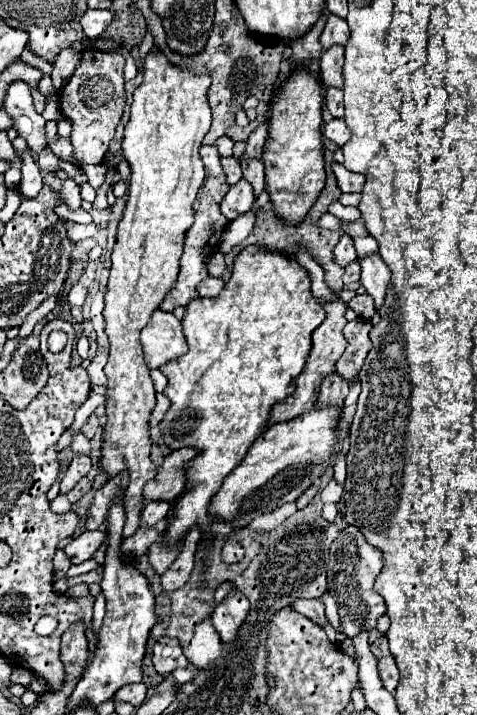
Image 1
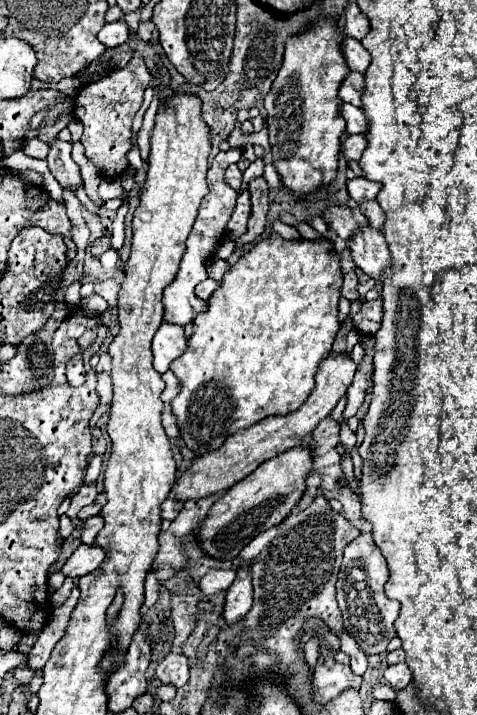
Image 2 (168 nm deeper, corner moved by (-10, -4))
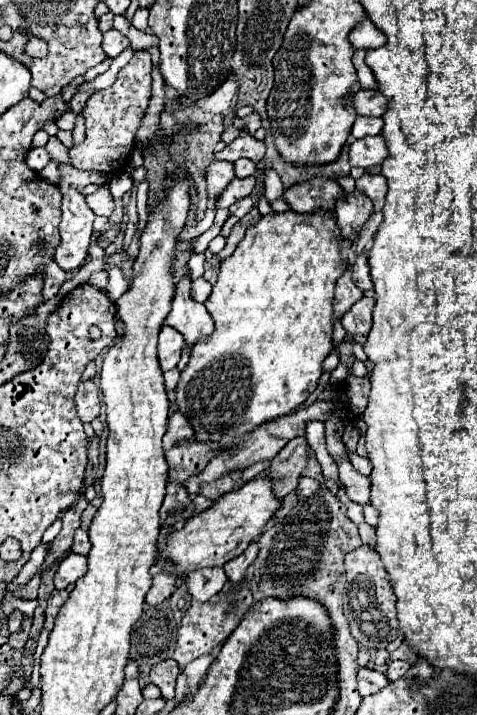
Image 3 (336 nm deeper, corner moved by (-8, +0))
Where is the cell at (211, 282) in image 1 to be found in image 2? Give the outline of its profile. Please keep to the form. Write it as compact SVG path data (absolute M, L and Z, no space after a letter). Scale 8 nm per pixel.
M208 278L208 280L204 280L204 282L200 282L200 284L196 286L196 296L200 296L202 300L208 300L218 286L220 286L220 282Z

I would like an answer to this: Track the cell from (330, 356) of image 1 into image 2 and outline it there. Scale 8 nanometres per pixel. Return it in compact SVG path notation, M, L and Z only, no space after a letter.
M348 352L326 356L320 362L320 368L316 372L316 388L312 390L308 400L298 410L294 410L286 416L270 416L268 420L260 420L260 424L254 424L248 430L240 430L240 432L228 436L228 440L218 450L194 458L192 466L188 470L184 470L172 484L170 496L174 500L186 502L192 498L206 498L210 494L228 490L230 486L234 486L236 482L246 478L264 460L274 458L276 454L300 444L308 434L312 434L316 424L334 410L338 400L346 394L348 386L352 384L354 372L356 372L356 364Z

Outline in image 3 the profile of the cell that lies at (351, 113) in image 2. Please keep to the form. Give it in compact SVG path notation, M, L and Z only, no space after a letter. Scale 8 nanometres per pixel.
M358 116L352 126L354 138L366 138L366 136L378 136L382 132L382 118L366 118Z

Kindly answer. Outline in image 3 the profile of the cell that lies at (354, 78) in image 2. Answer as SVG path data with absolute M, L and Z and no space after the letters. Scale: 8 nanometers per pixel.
M360 90L354 96L354 108L360 116L382 116L388 108L388 100L378 90Z

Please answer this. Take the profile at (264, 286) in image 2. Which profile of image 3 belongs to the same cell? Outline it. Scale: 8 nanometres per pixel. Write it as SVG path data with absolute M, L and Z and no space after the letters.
M318 210L318 212L310 212L310 214L298 214L298 212L276 214L274 212L274 214L268 214L268 216L262 216L256 224L252 224L246 230L244 240L238 244L234 254L220 264L216 284L212 288L210 298L206 300L206 308L208 308L216 328L208 338L202 338L202 340L196 342L196 346L192 348L192 354L190 354L190 362L188 362L186 370L182 372L180 382L176 386L178 410L194 426L196 440L210 442L210 444L226 444L226 446L238 444L238 440L242 440L248 432L252 432L260 424L294 412L294 408L298 408L302 402L306 402L308 396L316 390L320 374L322 374L322 362L332 352L332 298L334 298L334 286L336 286L336 280L342 276L342 272L348 268L350 246L352 246L352 240L346 240L344 236L340 236L334 214L328 212L328 210Z

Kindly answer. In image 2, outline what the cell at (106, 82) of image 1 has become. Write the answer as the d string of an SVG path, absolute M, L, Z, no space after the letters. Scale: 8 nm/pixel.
M134 54L134 60L126 68L112 70L110 74L102 76L100 80L86 84L80 88L78 96L74 98L74 118L82 122L82 146L86 148L86 158L92 160L104 176L120 176L128 168L126 154L130 146L132 134L132 120L138 108L142 106L144 88L150 84L152 74L148 72L140 54Z

